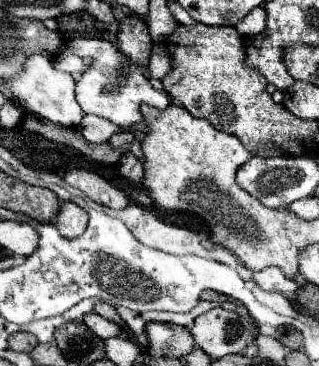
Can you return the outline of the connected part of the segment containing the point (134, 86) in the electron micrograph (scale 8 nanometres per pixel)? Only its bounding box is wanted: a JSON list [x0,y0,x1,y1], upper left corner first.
[75,38,171,128]

